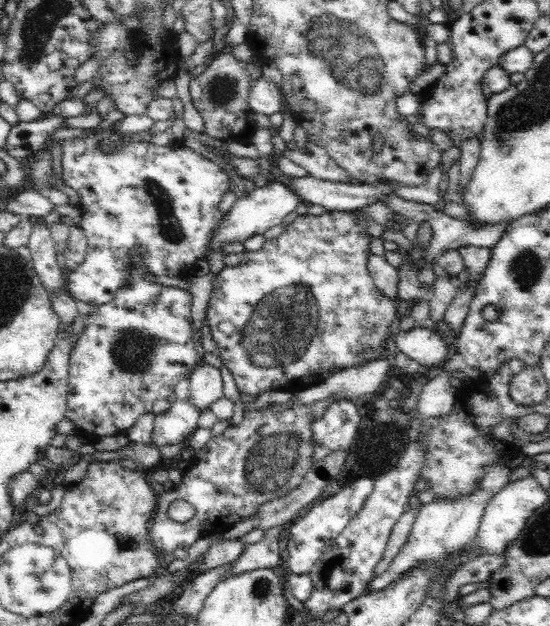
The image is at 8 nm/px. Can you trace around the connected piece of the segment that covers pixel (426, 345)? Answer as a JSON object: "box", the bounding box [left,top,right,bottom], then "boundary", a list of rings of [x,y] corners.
{"box":[394,325,449,371],"boundary":[[[420,325],[417,328],[399,329],[395,333],[394,343],[397,352],[403,352],[407,358],[433,371],[438,370],[448,358],[449,347],[445,335]]]}

